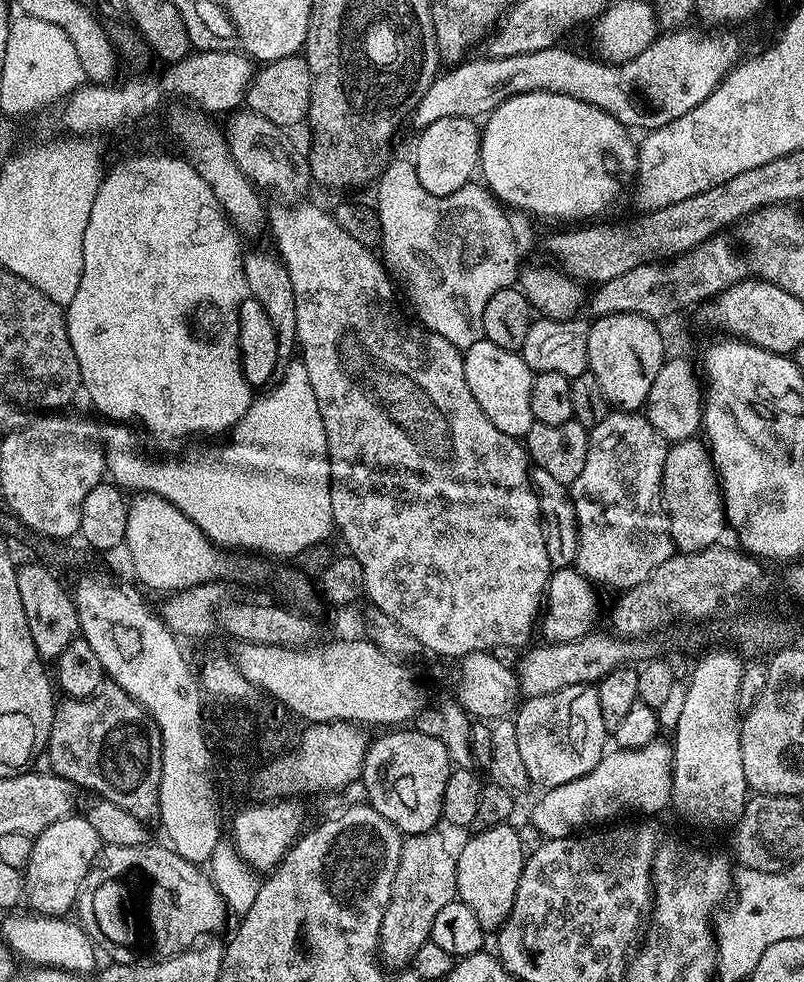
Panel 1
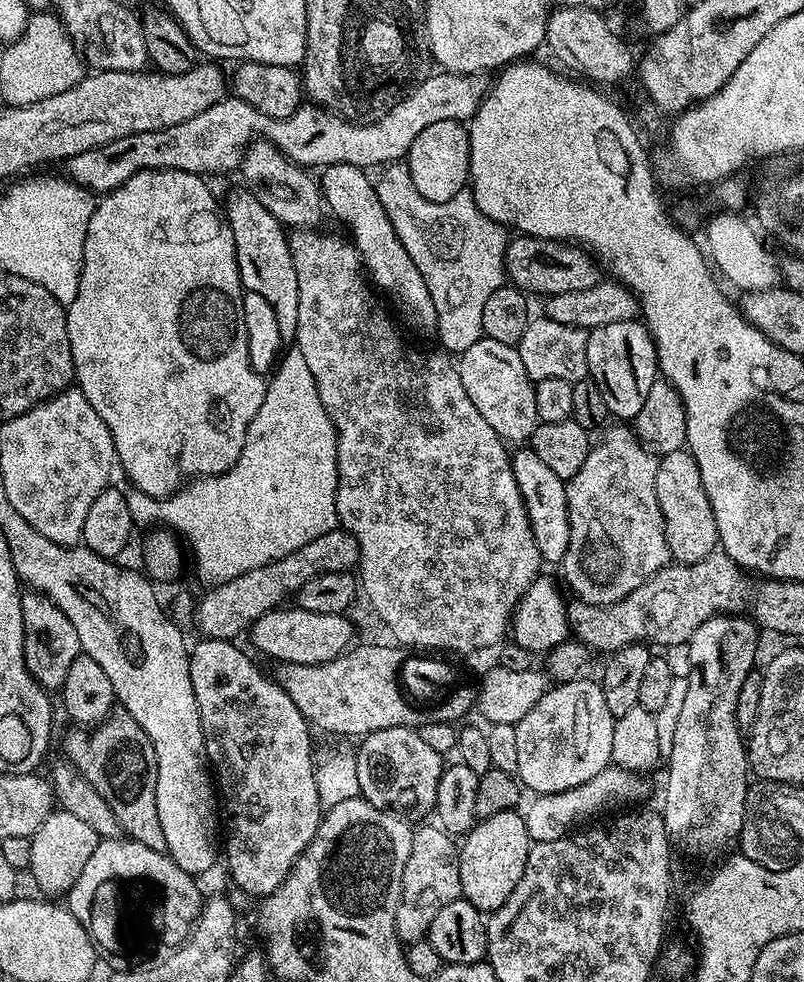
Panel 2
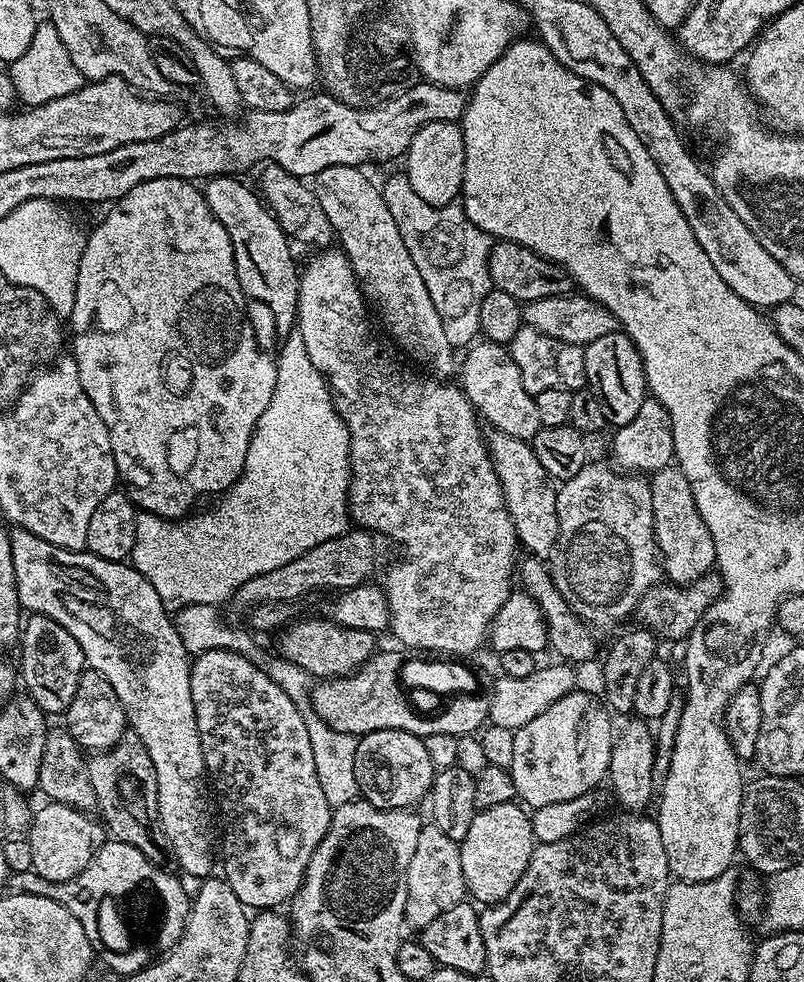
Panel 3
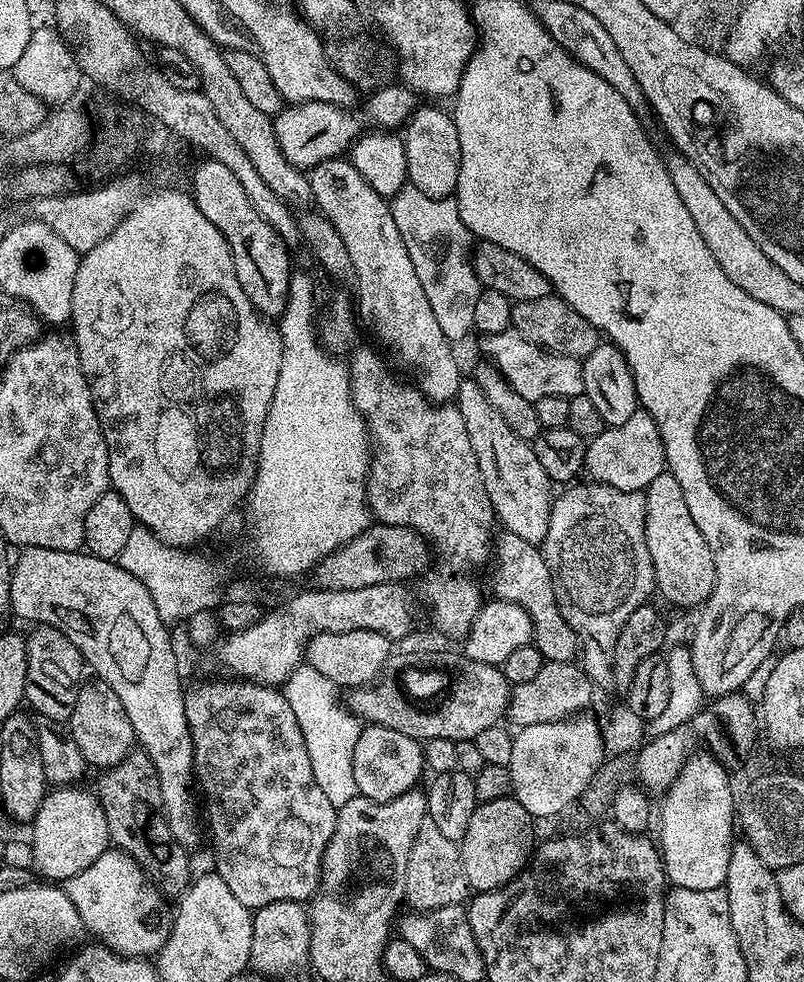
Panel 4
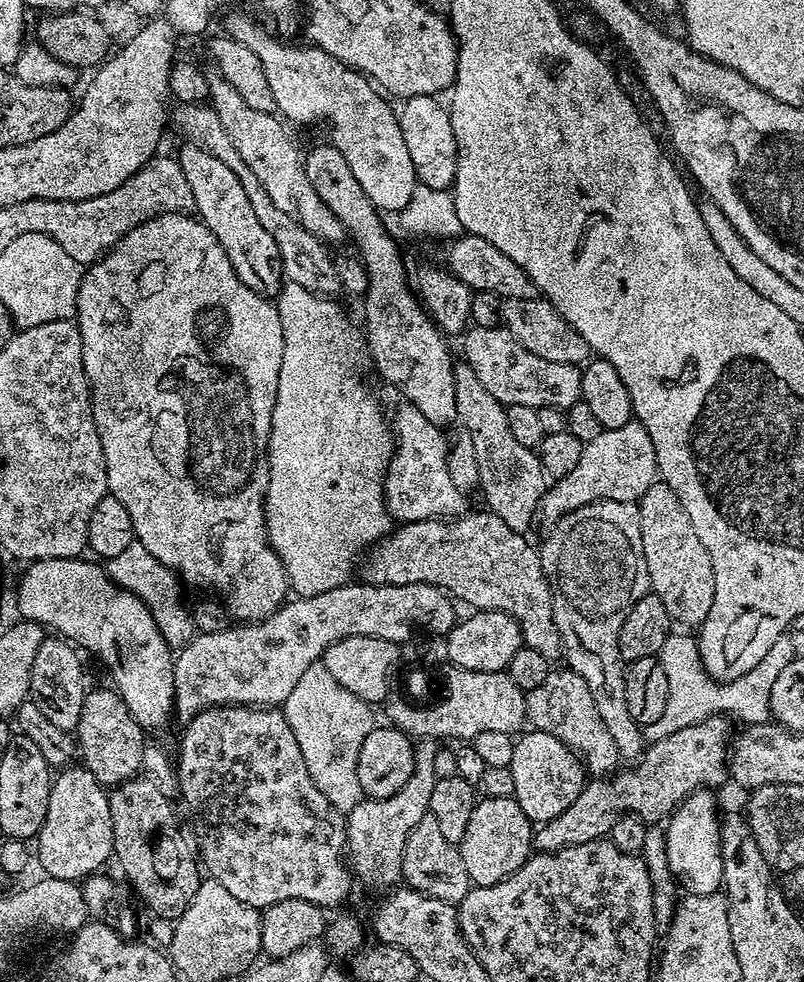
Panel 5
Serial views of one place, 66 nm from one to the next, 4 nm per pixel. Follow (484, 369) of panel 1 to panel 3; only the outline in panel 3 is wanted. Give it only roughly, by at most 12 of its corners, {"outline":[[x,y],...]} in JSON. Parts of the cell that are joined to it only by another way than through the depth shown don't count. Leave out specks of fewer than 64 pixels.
{"outline":[[484,338],[462,356],[458,384],[483,423],[531,442],[536,397],[511,351]]}

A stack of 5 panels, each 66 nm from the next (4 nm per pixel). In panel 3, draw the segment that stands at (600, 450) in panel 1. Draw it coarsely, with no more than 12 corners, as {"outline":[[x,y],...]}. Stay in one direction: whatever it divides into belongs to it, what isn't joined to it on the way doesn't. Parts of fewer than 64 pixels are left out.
{"outline":[[650,483],[556,489],[552,581],[596,630],[662,580]]}

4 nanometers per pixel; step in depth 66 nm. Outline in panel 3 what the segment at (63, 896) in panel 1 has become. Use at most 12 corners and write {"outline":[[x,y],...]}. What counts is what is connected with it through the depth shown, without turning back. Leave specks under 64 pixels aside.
{"outline":[[44,802],[26,829],[32,871],[79,874],[106,839],[89,813]]}

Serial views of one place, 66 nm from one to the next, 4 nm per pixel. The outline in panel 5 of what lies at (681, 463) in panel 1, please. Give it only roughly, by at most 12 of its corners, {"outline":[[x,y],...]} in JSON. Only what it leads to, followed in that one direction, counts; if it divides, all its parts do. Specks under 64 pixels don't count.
{"outline":[[678,494],[638,503],[642,554],[677,625],[703,624],[714,566]]}

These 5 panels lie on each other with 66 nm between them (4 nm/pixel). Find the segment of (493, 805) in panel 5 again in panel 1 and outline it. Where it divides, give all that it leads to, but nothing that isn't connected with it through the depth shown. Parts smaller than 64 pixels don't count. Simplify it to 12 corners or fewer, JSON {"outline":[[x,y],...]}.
{"outline":[[511,823],[473,831],[456,895],[485,930],[506,922],[526,848]]}

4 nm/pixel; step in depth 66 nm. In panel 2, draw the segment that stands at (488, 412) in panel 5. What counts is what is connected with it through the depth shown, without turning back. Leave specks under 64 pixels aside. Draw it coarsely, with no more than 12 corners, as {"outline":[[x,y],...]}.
{"outline":[[524,446],[511,453],[538,554],[559,565],[570,546],[568,490]]}

